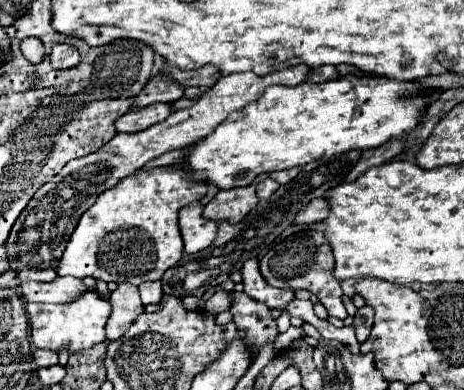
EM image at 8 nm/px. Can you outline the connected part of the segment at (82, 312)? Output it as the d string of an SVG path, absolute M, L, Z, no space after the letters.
M90 292L80 296L80 300L74 300L72 304L64 304L64 306L62 304L28 304L26 310L30 318L30 328L32 328L32 342L36 348L46 348L56 352L60 346L66 346L70 352L80 352L106 340L104 326L110 318L112 306L96 292Z

